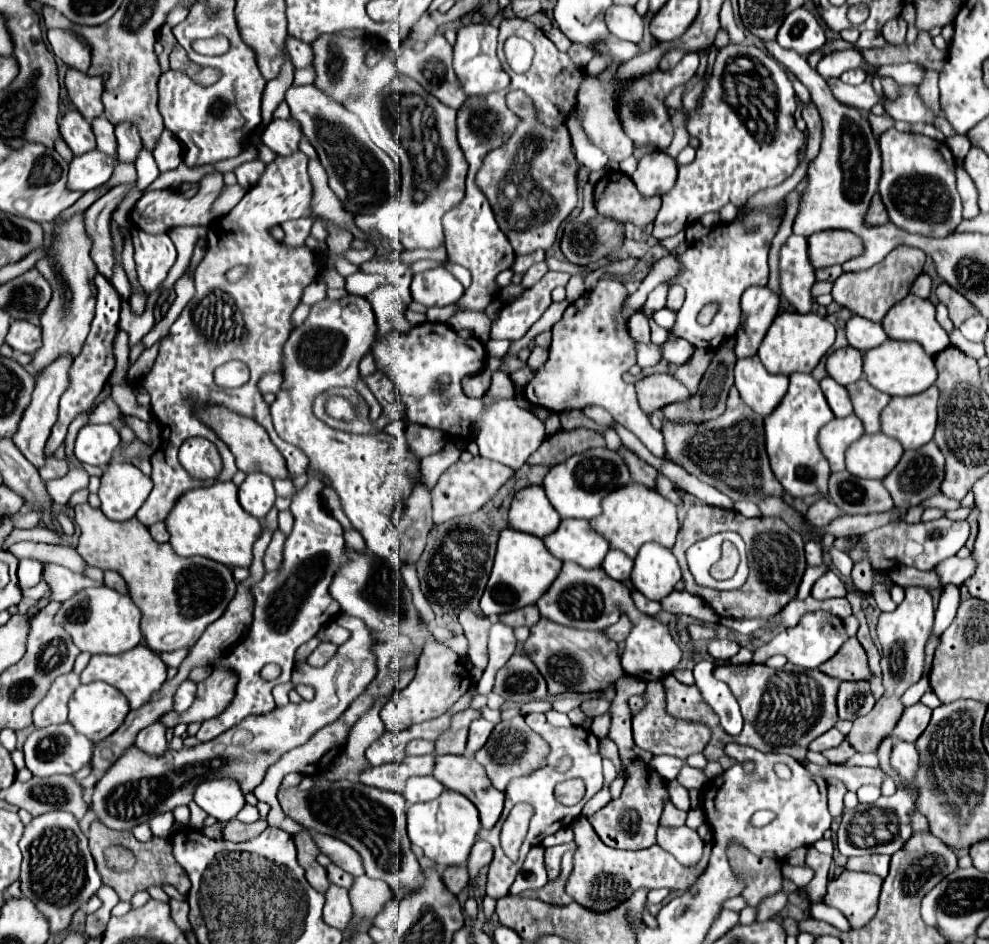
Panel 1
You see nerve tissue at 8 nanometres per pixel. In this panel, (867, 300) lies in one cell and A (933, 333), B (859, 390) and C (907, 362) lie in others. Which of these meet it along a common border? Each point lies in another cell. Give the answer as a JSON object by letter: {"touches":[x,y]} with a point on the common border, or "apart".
{"A":{"touches":[892,307]},"B":"apart","C":"apart"}

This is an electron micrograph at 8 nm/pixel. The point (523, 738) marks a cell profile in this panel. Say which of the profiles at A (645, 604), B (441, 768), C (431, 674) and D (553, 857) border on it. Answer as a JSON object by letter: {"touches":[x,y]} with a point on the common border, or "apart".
{"A":"apart","B":{"touches":[486,774]},"C":"apart","D":"apart"}

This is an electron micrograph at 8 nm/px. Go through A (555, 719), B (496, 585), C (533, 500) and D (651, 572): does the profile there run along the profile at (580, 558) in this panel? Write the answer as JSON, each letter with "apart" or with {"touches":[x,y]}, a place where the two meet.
{"A":"apart","B":{"touches":[550,551]},"C":{"touches":[553,531]},"D":"apart"}

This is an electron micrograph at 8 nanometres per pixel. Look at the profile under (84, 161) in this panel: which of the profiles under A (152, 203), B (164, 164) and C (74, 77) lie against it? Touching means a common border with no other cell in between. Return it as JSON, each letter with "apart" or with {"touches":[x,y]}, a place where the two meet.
{"A":"apart","B":"apart","C":"apart"}

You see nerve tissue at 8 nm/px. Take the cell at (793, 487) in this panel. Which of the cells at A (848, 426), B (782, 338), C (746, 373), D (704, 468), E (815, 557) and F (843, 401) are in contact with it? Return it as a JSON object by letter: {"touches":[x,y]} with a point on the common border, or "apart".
{"A":{"touches":[820,448]},"B":{"touches":[799,372]},"C":{"touches":[782,398]},"D":{"touches":[768,458]},"E":"apart","F":{"touches":[826,399]}}

